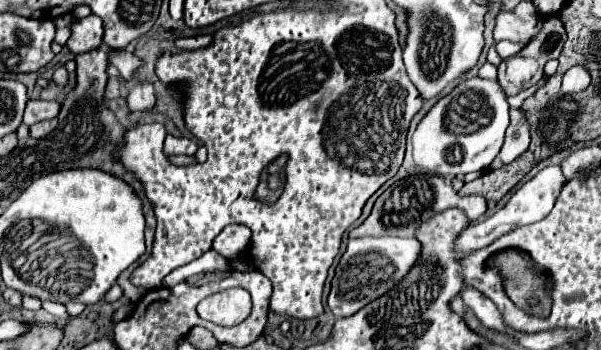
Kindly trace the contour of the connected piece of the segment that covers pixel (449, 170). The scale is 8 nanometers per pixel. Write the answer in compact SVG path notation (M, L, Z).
M479 76L463 80L419 122L413 134L413 160L425 172L443 178L483 172L499 154L507 126L509 104L501 86L493 80L481 80Z

